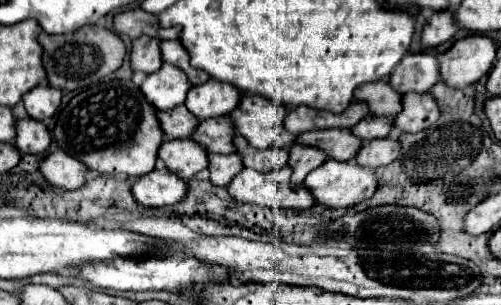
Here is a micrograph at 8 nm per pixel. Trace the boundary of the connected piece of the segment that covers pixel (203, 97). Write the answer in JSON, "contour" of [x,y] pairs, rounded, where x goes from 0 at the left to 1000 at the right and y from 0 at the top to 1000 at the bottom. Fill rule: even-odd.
{"contour":[[[413,262],[409,275],[385,282],[377,295],[369,348],[397,393],[413,393],[461,374],[469,341],[477,341],[481,315],[485,308],[473,289],[461,289],[461,275],[445,275],[437,262]]]}

